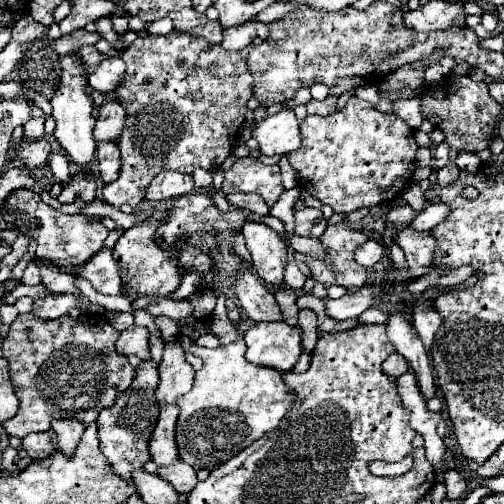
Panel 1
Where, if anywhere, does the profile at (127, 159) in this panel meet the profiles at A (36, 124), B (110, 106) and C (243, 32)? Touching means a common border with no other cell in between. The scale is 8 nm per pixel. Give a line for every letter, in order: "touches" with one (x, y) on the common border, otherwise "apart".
A: apart
B: touches (124, 120)
C: touches (228, 49)

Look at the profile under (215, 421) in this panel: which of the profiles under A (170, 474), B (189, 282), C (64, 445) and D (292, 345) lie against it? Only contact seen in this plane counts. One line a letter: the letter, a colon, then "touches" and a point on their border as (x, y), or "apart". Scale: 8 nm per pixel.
A: touches (189, 464)
B: apart
C: apart
D: touches (255, 363)

